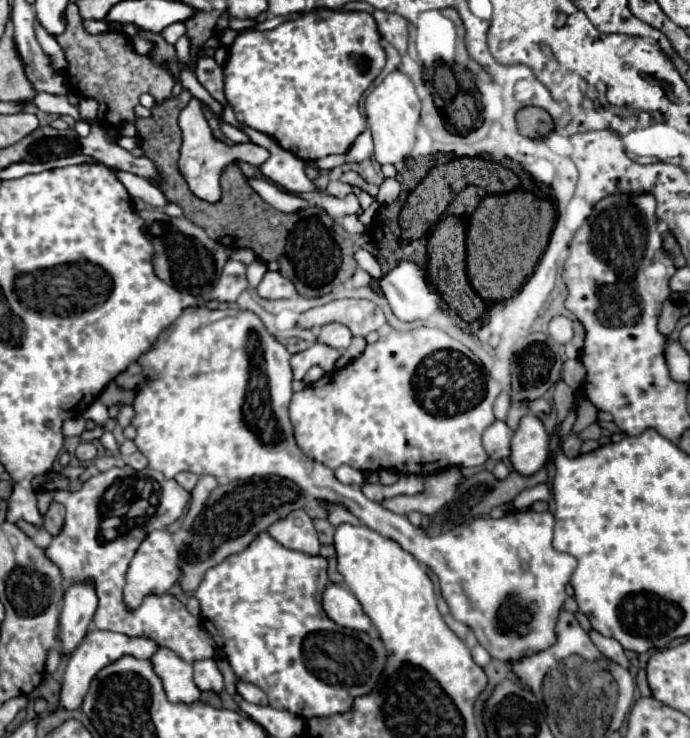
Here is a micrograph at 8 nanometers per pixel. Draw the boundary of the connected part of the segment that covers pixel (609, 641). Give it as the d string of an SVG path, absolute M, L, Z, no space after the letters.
M590 631L588 635L590 635L592 643L600 649L602 655L606 655L608 659L616 661L616 663L622 665L622 667L628 667L628 659L626 659L626 655L624 655L624 659L622 659L622 645L620 645L616 639L612 639L612 637L604 637L604 635L600 635L598 631Z

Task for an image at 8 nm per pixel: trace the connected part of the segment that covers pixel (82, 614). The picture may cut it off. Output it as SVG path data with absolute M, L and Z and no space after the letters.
M78 583L68 587L58 621L62 655L70 655L80 645L80 641L88 631L96 605L98 605L98 597L90 583Z

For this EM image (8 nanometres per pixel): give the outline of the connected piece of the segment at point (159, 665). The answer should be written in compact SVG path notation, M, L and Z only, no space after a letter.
M158 649L152 655L154 673L160 677L168 701L172 703L186 703L192 705L200 699L200 689L192 681L192 665L182 661L170 649Z

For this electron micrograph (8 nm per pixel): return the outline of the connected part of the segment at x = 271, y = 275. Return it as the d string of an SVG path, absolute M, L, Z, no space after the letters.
M266 271L264 279L256 287L256 291L264 299L288 299L288 297L296 297L296 289L294 289L292 281L288 281L288 277L280 275L278 271Z

